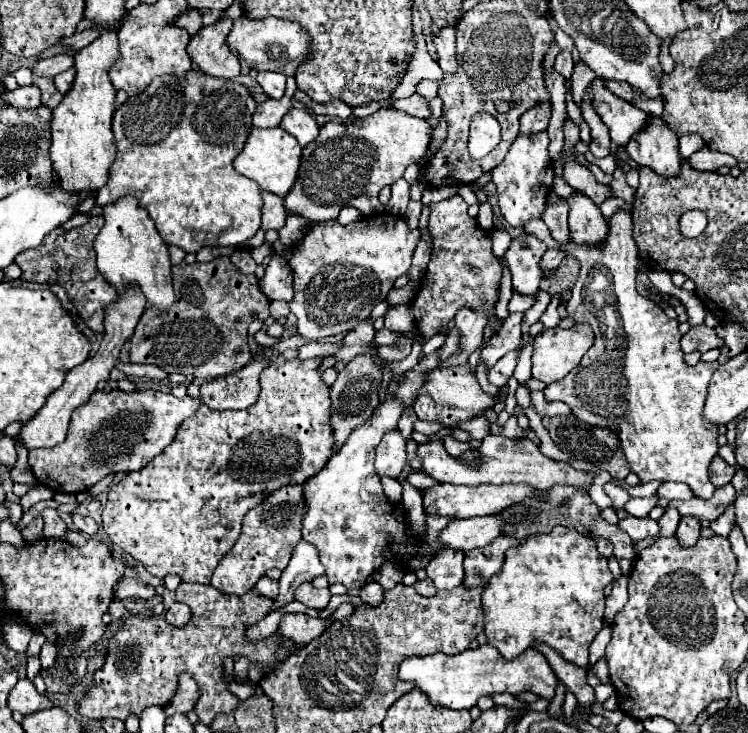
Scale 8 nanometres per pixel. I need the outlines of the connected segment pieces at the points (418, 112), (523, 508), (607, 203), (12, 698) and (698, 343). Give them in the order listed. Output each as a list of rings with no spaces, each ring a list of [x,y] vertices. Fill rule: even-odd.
[[[412,94],[410,98],[404,98],[404,100],[396,100],[392,104],[392,108],[400,110],[400,112],[406,112],[414,118],[428,118],[430,116],[430,110],[428,110],[428,100],[422,98],[420,94]]]
[[[552,486],[550,490],[546,490],[546,498],[544,500],[524,500],[520,504],[512,504],[506,510],[502,510],[498,514],[502,518],[502,534],[508,538],[516,538],[516,540],[526,540],[530,536],[536,534],[546,534],[552,532],[554,526],[566,526],[566,528],[574,528],[576,532],[588,536],[588,538],[606,538],[614,544],[614,556],[620,562],[620,568],[624,574],[628,574],[634,568],[636,562],[636,552],[634,552],[634,544],[628,538],[628,534],[624,534],[618,526],[608,524],[606,520],[600,518],[600,508],[590,500],[590,496],[580,494],[574,486]]]
[[[611,197],[607,200],[605,200],[601,205],[600,205],[600,210],[602,212],[602,215],[608,219],[612,214],[616,213],[618,209],[624,208],[624,210],[627,210],[628,212],[631,212],[631,207],[629,204],[627,204],[623,199],[617,198],[617,197]],[[612,199],[618,200],[618,201],[610,201]]]
[[[18,680],[8,696],[8,706],[10,710],[18,710],[20,714],[32,714],[44,708],[52,708],[54,704],[46,696],[42,696],[30,680]]]
[[[698,324],[698,326],[692,326],[684,336],[682,336],[682,350],[688,354],[688,352],[694,352],[694,350],[700,350],[700,352],[706,352],[710,348],[720,348],[722,346],[722,340],[716,336],[714,328],[708,328],[706,324]]]

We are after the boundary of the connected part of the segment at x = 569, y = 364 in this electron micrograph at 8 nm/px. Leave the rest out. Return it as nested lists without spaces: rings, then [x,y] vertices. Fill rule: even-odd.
[[[584,324],[572,328],[552,328],[538,334],[532,342],[532,378],[552,384],[562,380],[592,346],[592,330]]]

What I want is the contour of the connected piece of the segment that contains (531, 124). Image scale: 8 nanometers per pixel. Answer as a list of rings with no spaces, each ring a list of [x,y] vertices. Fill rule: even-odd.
[[[540,104],[534,106],[532,110],[526,110],[526,114],[520,118],[520,134],[538,134],[544,132],[548,128],[548,120],[550,120],[550,106],[548,104]]]

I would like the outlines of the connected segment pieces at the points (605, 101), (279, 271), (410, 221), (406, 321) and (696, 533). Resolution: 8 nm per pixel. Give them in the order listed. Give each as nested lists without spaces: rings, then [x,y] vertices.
[[[594,78],[588,88],[592,94],[594,112],[610,130],[612,152],[614,152],[616,146],[624,146],[628,138],[632,138],[632,134],[636,134],[644,126],[646,112],[612,94],[602,78]]]
[[[280,254],[270,260],[266,274],[258,280],[258,286],[270,300],[292,300],[292,270]]]
[[[410,202],[410,204],[408,204],[408,210],[406,210],[406,214],[404,214],[408,228],[412,228],[412,230],[418,228],[420,212],[422,212],[422,202]]]
[[[392,306],[384,316],[384,326],[392,332],[410,332],[414,330],[414,314],[410,306]]]
[[[684,516],[680,520],[680,526],[676,530],[676,540],[680,546],[690,548],[696,544],[696,540],[700,538],[700,520],[692,518],[692,516]]]

